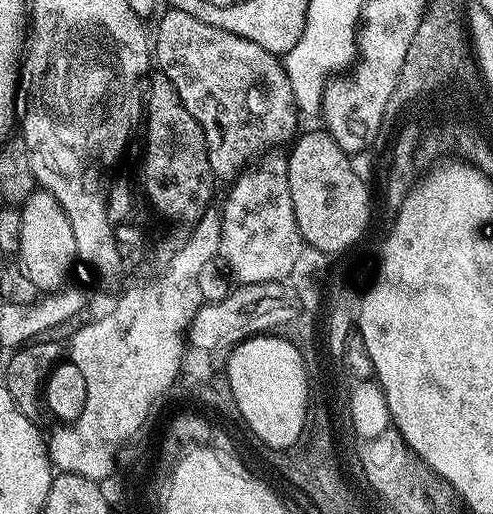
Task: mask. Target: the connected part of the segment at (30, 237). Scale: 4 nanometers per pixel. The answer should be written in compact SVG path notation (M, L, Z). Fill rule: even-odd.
M35 189L21 204L22 224L20 225L20 245L18 251L22 259L20 266L39 292L49 293L59 290L67 282L66 274L76 263L76 237L72 237L72 225L56 197L52 193Z

